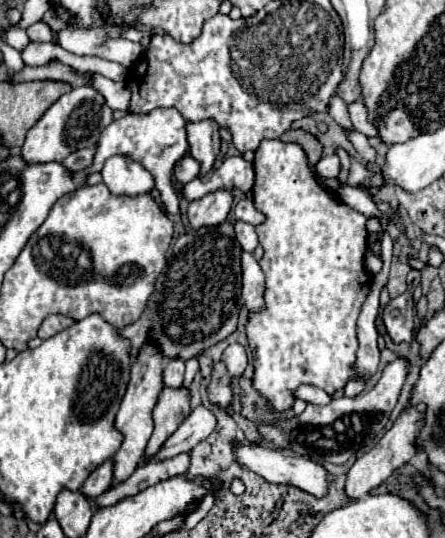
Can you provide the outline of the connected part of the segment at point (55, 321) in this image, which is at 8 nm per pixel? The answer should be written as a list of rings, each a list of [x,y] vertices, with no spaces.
[[[51,313],[51,315],[47,315],[47,317],[43,319],[37,335],[39,335],[41,339],[49,339],[49,337],[53,337],[55,333],[63,331],[65,327],[69,327],[69,325],[71,325],[71,323],[69,323],[69,317],[59,315],[59,313]]]

